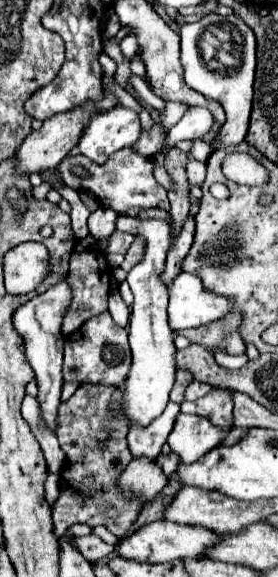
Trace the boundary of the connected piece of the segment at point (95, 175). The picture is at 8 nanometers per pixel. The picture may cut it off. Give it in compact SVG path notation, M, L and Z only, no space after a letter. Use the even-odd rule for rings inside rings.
M133 149L117 151L117 153L111 155L103 165L93 163L91 159L83 157L83 155L67 157L67 159L63 159L63 163L59 163L59 169L61 169L63 181L65 181L67 187L77 189L77 191L79 191L79 189L91 191L91 193L101 201L101 205L111 207L117 215L135 217L139 209L159 207L159 209L165 209L165 211L167 211L167 207L169 207L167 191L165 191L159 183L155 183L153 163L151 163L147 157L141 157L139 153L135 153ZM73 165L83 165L85 169L89 169L89 175L87 175L87 177L77 177L77 175L71 171Z

